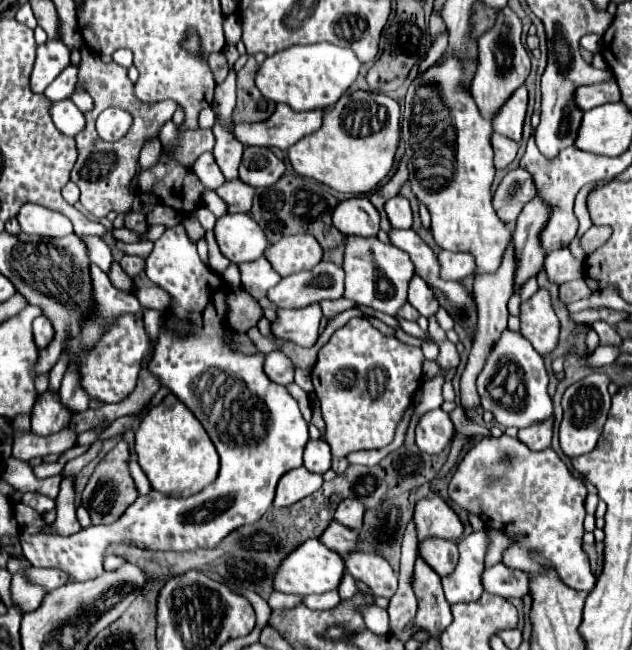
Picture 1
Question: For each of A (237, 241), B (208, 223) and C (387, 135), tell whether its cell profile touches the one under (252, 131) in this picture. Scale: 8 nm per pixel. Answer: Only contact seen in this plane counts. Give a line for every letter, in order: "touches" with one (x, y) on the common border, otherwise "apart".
A: apart
B: apart
C: touches (311, 132)

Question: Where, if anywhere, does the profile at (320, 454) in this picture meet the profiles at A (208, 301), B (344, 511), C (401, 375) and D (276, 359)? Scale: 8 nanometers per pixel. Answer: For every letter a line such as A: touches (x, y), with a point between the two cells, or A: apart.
A: touches (303, 452)
B: apart
C: touches (329, 448)
D: apart

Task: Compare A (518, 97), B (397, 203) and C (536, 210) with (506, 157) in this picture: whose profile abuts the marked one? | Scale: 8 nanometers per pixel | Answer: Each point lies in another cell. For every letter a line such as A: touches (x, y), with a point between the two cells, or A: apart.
A: touches (506, 136)
B: apart
C: apart

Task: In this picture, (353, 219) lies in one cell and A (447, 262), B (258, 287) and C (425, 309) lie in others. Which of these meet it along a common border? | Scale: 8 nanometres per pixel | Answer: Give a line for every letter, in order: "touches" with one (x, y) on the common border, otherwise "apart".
A: apart
B: apart
C: apart

